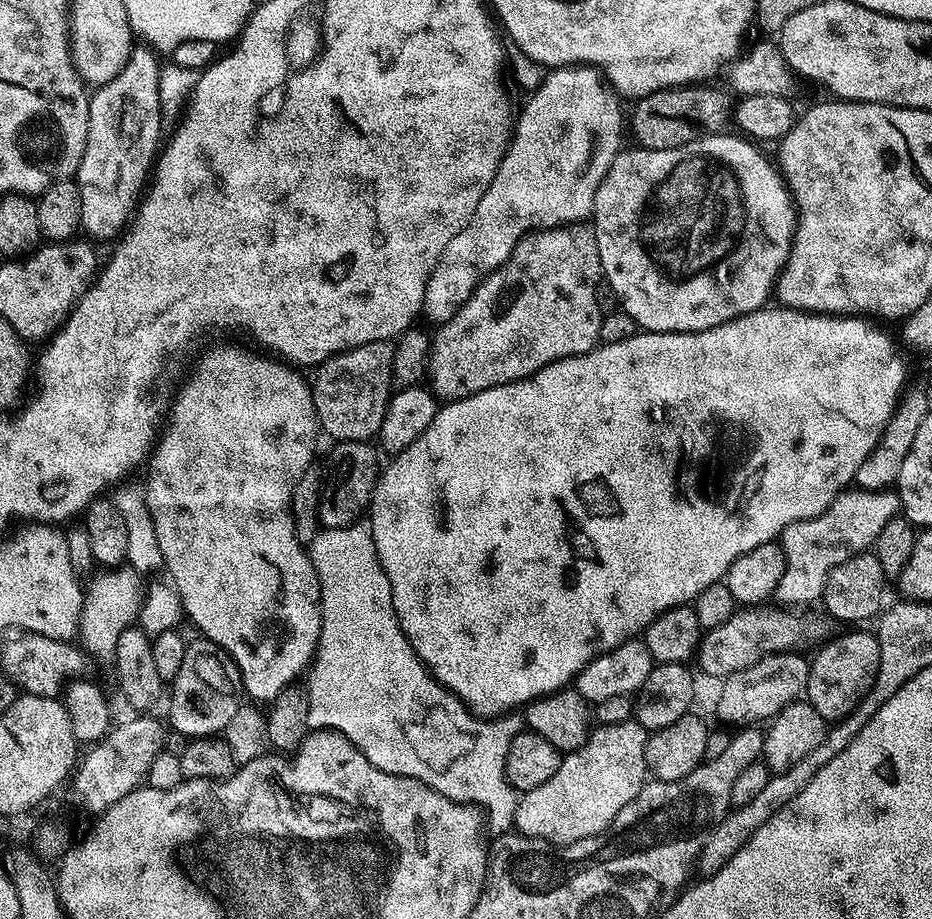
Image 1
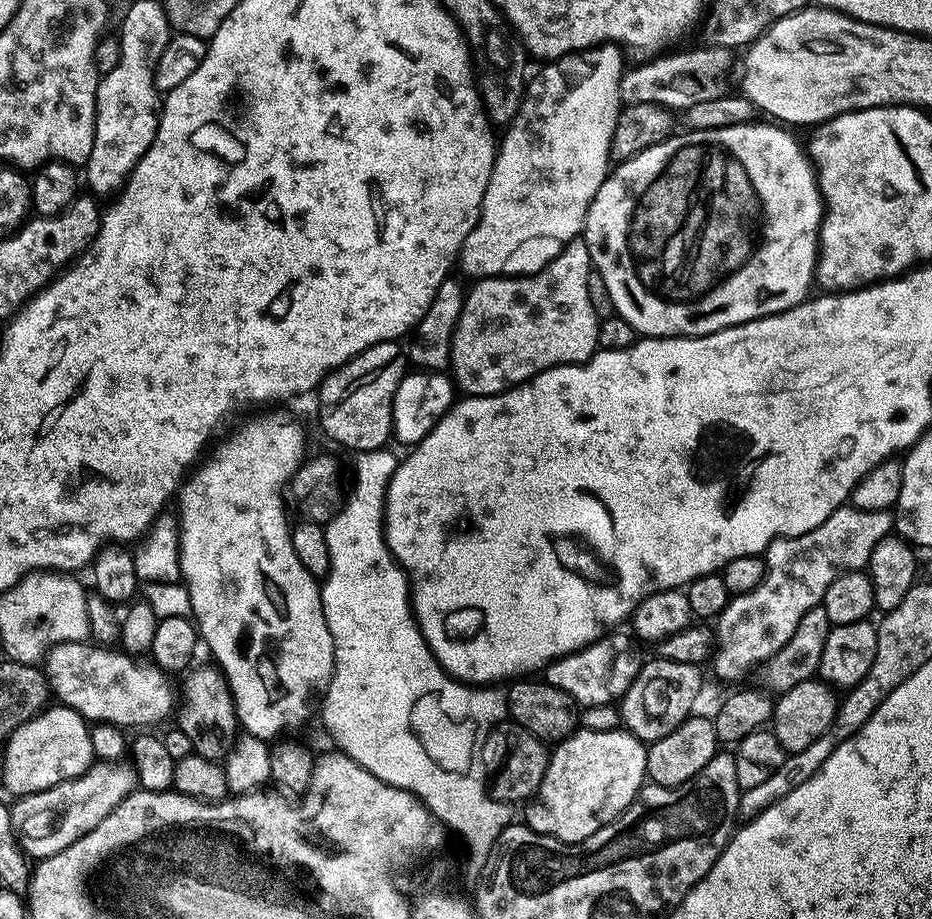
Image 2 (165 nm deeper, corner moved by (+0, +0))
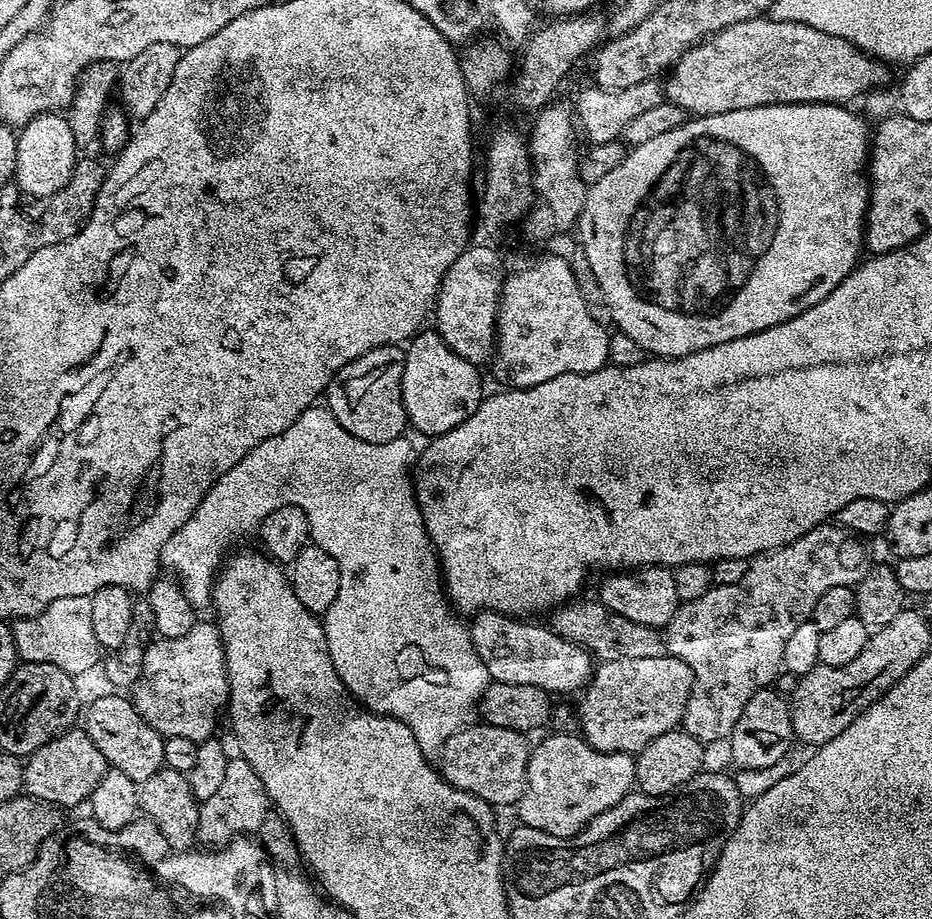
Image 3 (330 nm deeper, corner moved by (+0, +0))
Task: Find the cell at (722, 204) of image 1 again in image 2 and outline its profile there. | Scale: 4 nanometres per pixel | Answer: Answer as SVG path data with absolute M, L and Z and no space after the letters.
M749 122L747 124L739 124L738 126L726 126L718 130L698 130L690 132L681 131L681 136L672 134L667 139L661 141L660 144L651 145L648 149L644 149L637 156L630 157L626 161L617 163L615 167L609 171L608 176L602 182L602 186L598 186L598 194L594 194L594 202L590 202L590 210L584 219L584 231L582 238L586 242L586 246L590 250L590 258L595 272L602 274L602 282L606 282L606 290L610 290L610 298L615 315L622 317L626 322L630 322L630 326L634 326L634 330L641 337L651 338L653 336L705 336L706 334L714 334L718 330L726 330L733 328L739 324L745 324L751 320L757 320L763 316L773 316L779 312L790 310L794 306L798 306L802 301L809 299L810 293L814 288L814 277L816 276L816 266L818 263L818 249L820 247L820 228L824 223L825 206L820 194L820 185L818 183L817 170L807 151L799 144L794 137L791 136L787 127L781 126L776 122L764 122L768 124L760 124L761 122Z

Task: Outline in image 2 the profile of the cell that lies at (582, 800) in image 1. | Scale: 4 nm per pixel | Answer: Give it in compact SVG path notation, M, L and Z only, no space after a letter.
M581 727L551 749L540 790L527 805L526 823L541 837L577 844L627 813L646 783L645 741L627 730L595 732Z

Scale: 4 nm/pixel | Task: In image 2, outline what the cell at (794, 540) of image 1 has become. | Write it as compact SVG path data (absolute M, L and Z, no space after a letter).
M845 506L834 510L834 514L830 514L830 518L826 518L826 522L822 522L822 526L814 526L814 530L810 530L806 534L802 534L801 536L785 536L774 542L770 542L770 546L762 553L762 559L764 561L764 577L762 578L762 582L758 582L758 586L754 586L754 590L750 590L746 594L731 597L728 605L720 612L719 616L715 617L714 651L710 656L710 665L712 664L713 670L716 671L716 675L714 675L715 679L720 682L725 682L724 680L740 680L747 672L754 671L759 664L762 664L762 666L767 665L772 656L778 654L778 652L786 646L786 642L790 641L791 636L795 634L795 630L798 629L798 622L801 621L802 616L806 614L808 610L823 605L824 595L830 586L830 582L834 582L834 578L838 578L847 572L858 572L867 569L868 563L870 562L870 554L874 554L874 546L878 546L878 542L882 542L882 538L886 538L893 531L893 528L894 516L891 511L858 510L851 506Z

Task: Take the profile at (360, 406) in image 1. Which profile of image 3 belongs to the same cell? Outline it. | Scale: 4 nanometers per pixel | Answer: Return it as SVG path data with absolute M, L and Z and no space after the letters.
M394 344L378 346L358 358L354 358L346 366L342 366L342 370L338 370L332 381L328 383L326 407L334 414L336 421L354 438L358 438L362 442L381 444L399 440L405 435L404 428L409 427L408 415L402 402L402 370L405 355L405 349Z

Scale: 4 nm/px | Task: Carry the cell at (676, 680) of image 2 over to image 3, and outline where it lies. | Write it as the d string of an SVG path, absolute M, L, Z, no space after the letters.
M665 654L656 658L618 658L597 663L592 679L579 697L579 731L589 746L600 752L639 754L645 746L654 742L654 738L673 731L683 721L691 693L692 671L678 656Z

